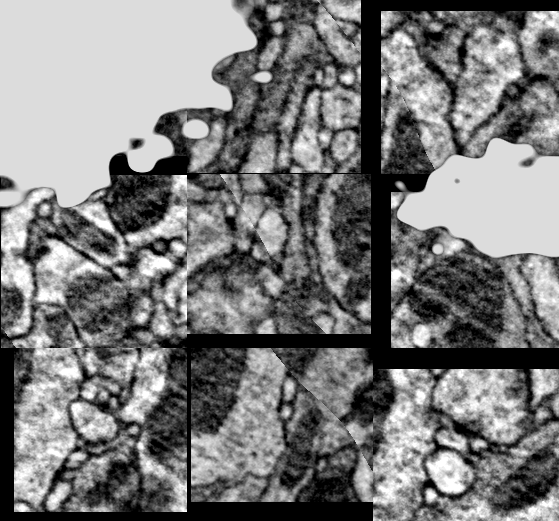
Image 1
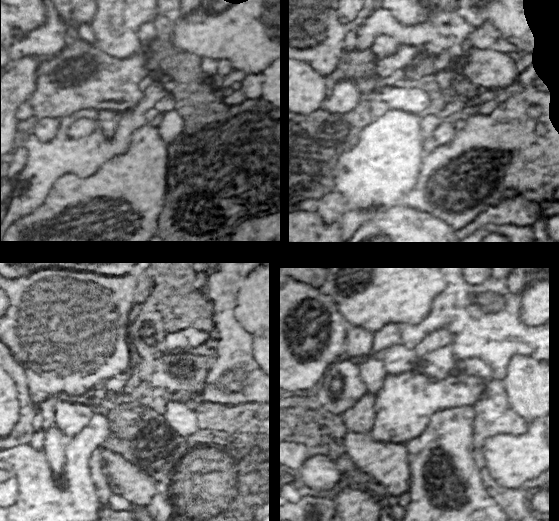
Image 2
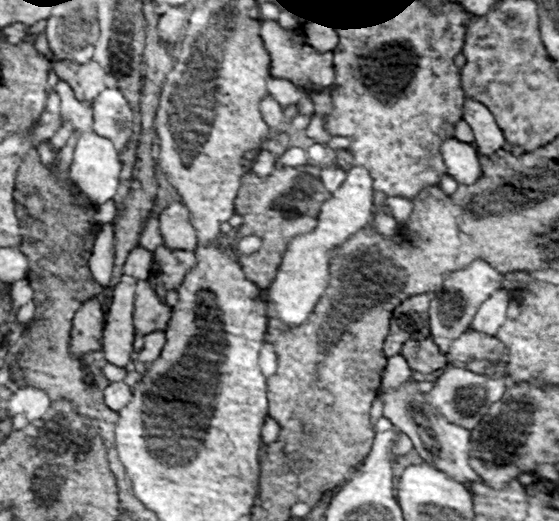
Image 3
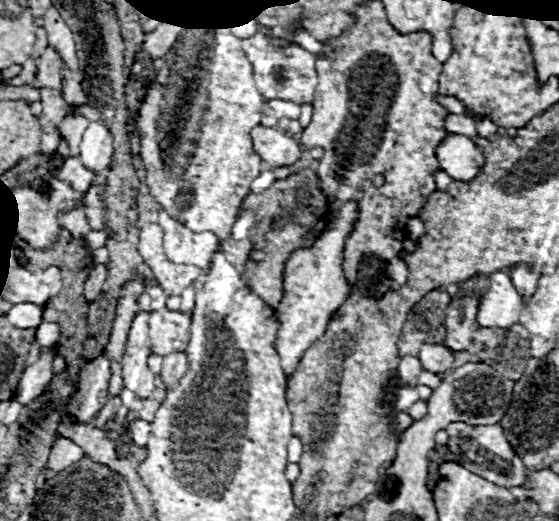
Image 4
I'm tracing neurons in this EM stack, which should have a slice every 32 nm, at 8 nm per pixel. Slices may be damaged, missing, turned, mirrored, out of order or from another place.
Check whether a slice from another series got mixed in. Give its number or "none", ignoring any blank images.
2

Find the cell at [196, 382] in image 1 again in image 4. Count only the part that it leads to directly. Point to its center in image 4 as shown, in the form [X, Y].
[216, 471]

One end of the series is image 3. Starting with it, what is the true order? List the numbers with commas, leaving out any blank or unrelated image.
3, 4, 1

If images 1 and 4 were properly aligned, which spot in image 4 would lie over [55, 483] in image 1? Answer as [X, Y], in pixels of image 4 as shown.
[240, 210]

